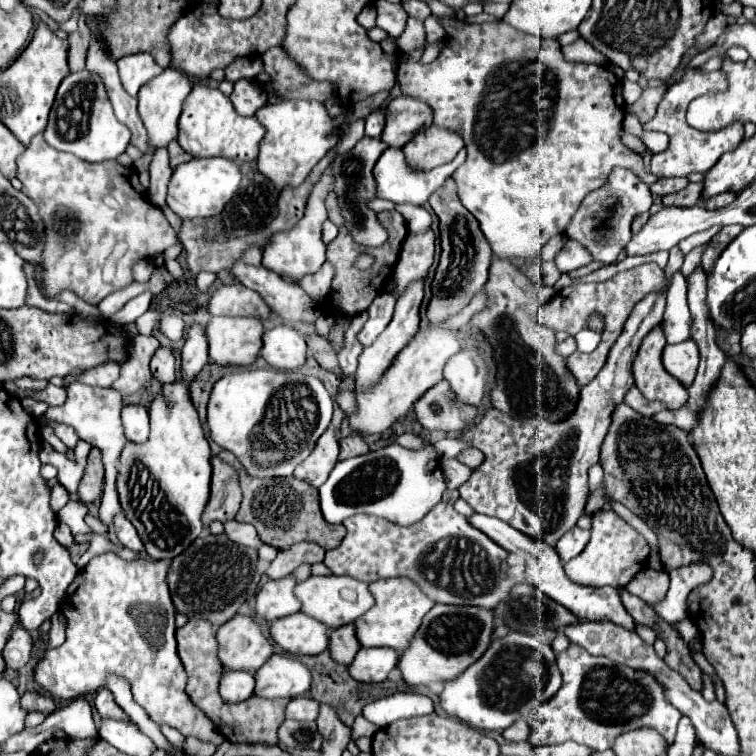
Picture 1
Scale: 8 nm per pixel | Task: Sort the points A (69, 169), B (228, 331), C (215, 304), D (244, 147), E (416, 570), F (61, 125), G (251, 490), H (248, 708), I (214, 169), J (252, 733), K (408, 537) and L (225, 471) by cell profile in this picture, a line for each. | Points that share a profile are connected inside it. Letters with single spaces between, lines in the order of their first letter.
A
B
C
D
E K
F
G
H J
I
L

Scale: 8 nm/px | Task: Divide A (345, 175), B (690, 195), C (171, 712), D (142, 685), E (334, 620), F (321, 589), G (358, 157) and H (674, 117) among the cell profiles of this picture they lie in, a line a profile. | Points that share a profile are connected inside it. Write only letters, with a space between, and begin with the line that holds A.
A G
B
C D
E F
H

